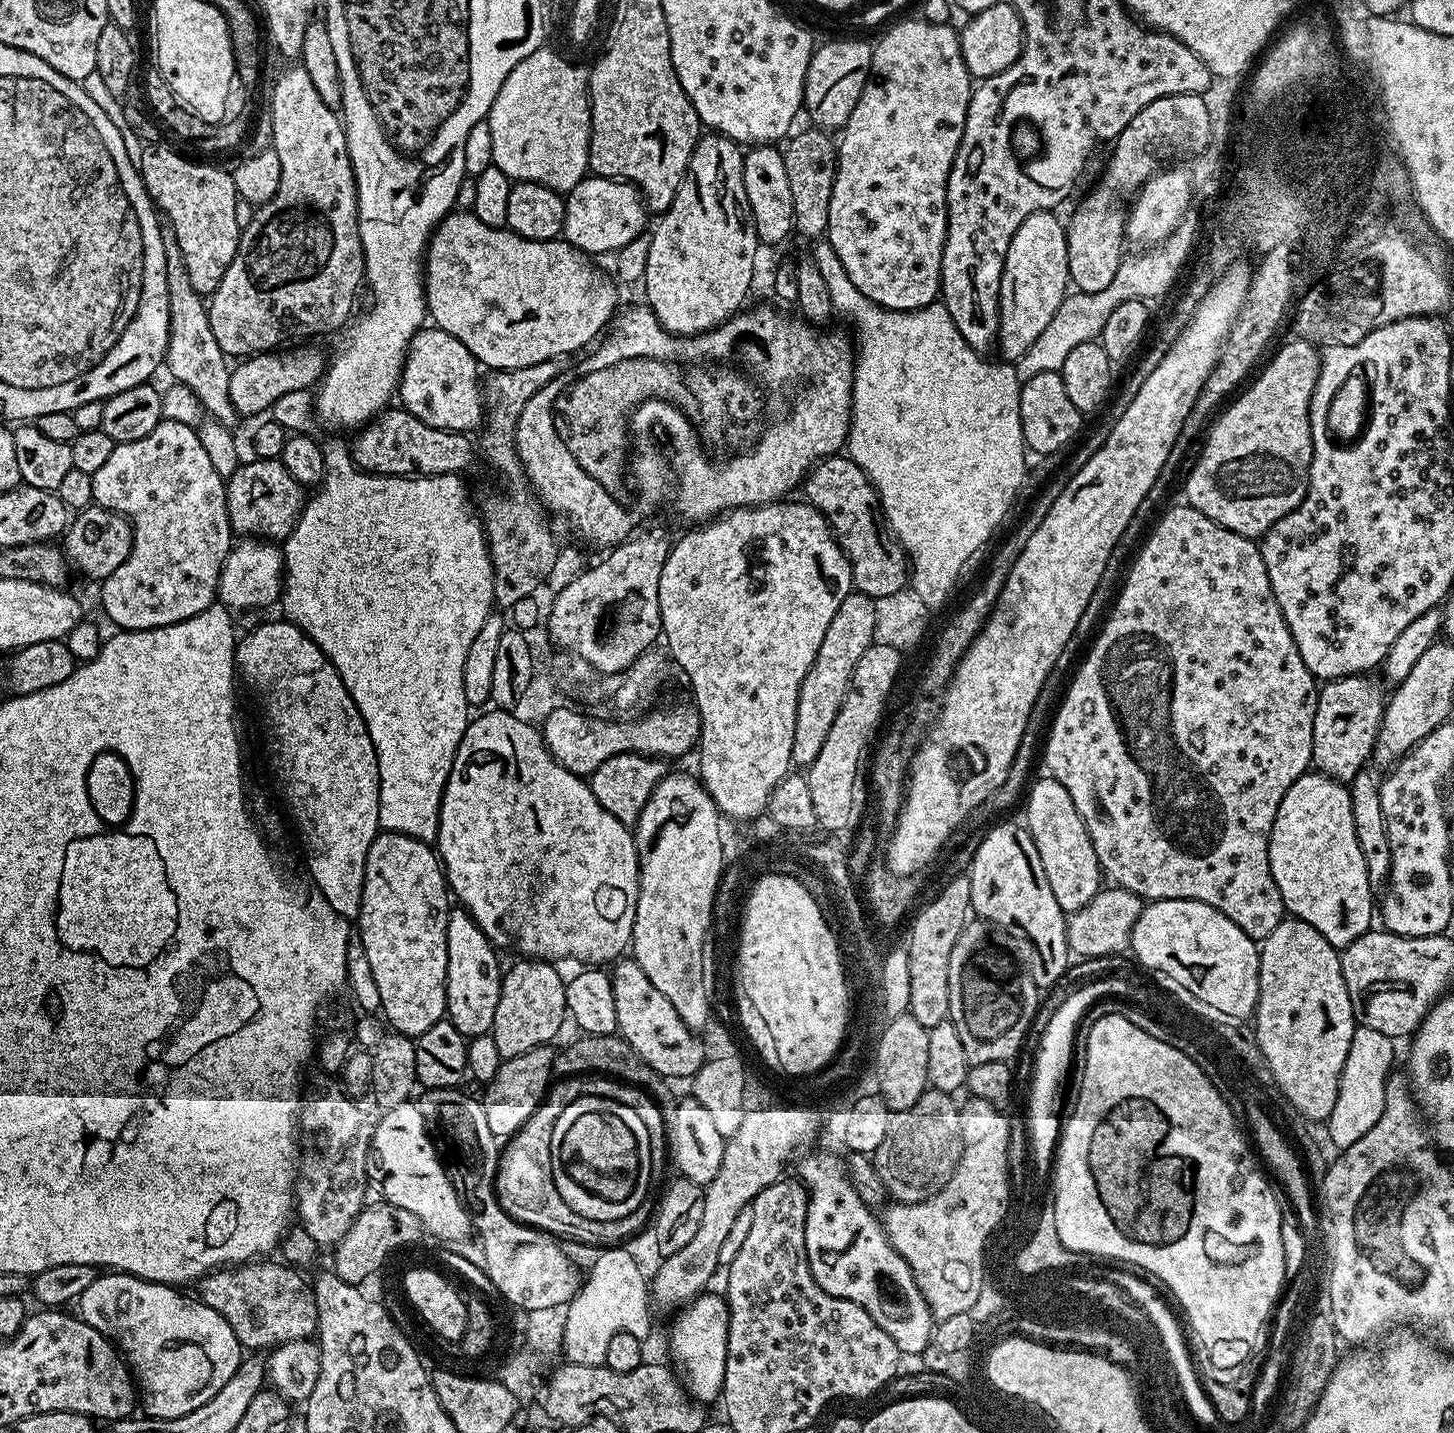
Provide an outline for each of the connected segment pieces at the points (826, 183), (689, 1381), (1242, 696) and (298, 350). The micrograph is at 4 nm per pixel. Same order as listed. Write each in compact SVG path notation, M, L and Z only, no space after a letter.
M808 126L805 132L798 132L782 148L786 162L786 178L790 182L790 198L794 198L794 232L797 237L805 236L806 239L812 240L811 242L816 242L828 231L838 148L834 140L828 137L831 135L823 128Z
M701 1294L679 1313L672 1324L668 1348L676 1359L675 1367L684 1368L682 1383L697 1402L709 1402L721 1395L726 1374L726 1342L728 1341L728 1301L723 1295Z
M1181 502L1172 508L1147 533L1140 553L1131 561L1132 569L1123 577L1124 589L1111 605L1100 637L1087 649L1084 665L1075 669L1058 707L1050 720L1046 739L1042 744L1042 760L1048 767L1047 775L1057 780L1070 794L1074 810L1082 818L1094 842L1094 854L1098 854L1103 875L1113 885L1125 888L1145 902L1154 900L1197 900L1214 906L1234 926L1238 926L1251 940L1262 942L1285 919L1286 909L1282 894L1274 882L1270 870L1268 843L1278 814L1278 806L1298 777L1309 771L1312 763L1312 735L1314 734L1314 710L1318 695L1318 681L1302 662L1298 646L1286 626L1286 618L1274 598L1270 578L1266 574L1266 562L1255 539L1234 534L1218 522L1206 518L1197 508Z
M298 345L256 353L231 369L229 400L241 417L254 416L262 411L265 413L283 395L293 390L311 389L320 382L326 371L326 356L312 346Z

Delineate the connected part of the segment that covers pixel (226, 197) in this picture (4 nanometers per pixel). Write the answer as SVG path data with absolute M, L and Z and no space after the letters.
M164 142L145 143L142 150L142 162L138 165L140 176L148 191L148 199L157 209L165 212L166 222L174 230L182 258L185 260L186 271L190 274L190 283L196 292L211 294L222 282L222 274L234 262L234 254L238 250L238 242L242 229L234 218L234 204L237 198L236 187L232 181L231 171L223 172L212 164L195 164L184 156L179 156Z

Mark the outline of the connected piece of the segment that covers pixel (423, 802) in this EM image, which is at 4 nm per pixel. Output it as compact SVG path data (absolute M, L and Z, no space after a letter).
M324 440L324 479L320 493L309 499L296 519L291 534L283 541L284 587L282 589L283 619L298 625L308 637L330 658L334 670L342 678L350 698L358 706L366 722L366 730L378 758L380 775L380 805L378 818L385 832L406 834L415 840L435 841L440 821L440 803L444 797L444 787L454 762L454 754L462 742L462 734L470 723L470 705L466 702L466 690L462 690L462 669L466 666L466 654L470 642L478 638L478 630L486 622L494 608L494 570L488 553L488 539L484 537L484 525L477 509L468 501L461 477L457 474L437 476L379 476L373 472L363 472L352 461L352 453L347 443L340 440Z

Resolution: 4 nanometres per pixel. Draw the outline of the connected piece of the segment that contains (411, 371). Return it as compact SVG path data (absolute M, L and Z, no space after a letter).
M425 326L416 333L414 339L408 343L408 353L404 356L404 369L400 372L400 383L398 385L398 400L407 412L414 414L422 422L426 422L435 428L444 428L448 432L471 433L479 429L484 415L484 406L481 401L481 377L476 377L478 361L472 357L470 350L458 342L450 334L446 334L435 326Z

